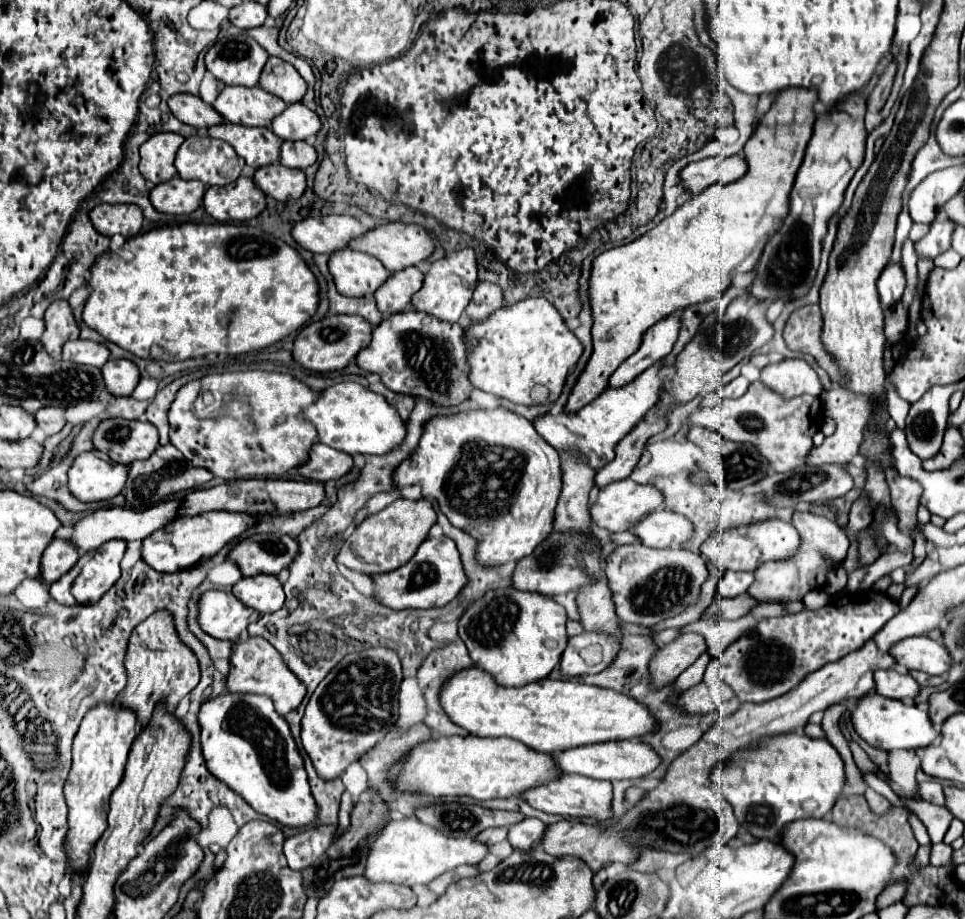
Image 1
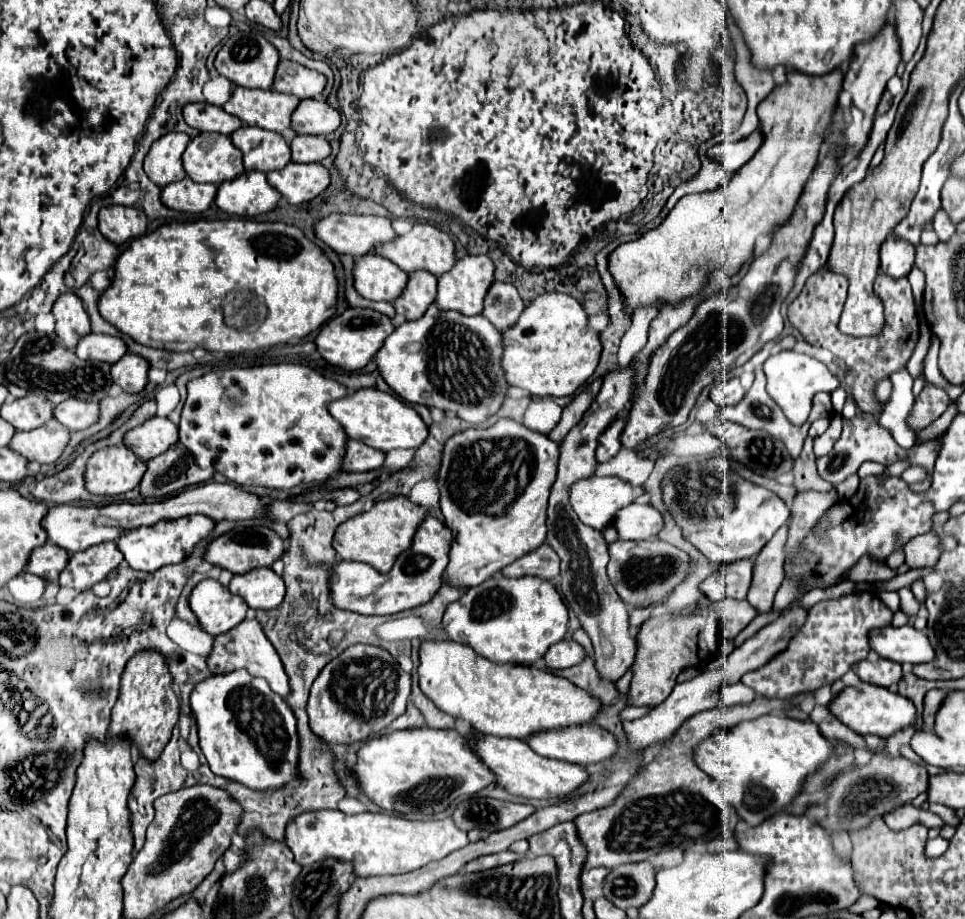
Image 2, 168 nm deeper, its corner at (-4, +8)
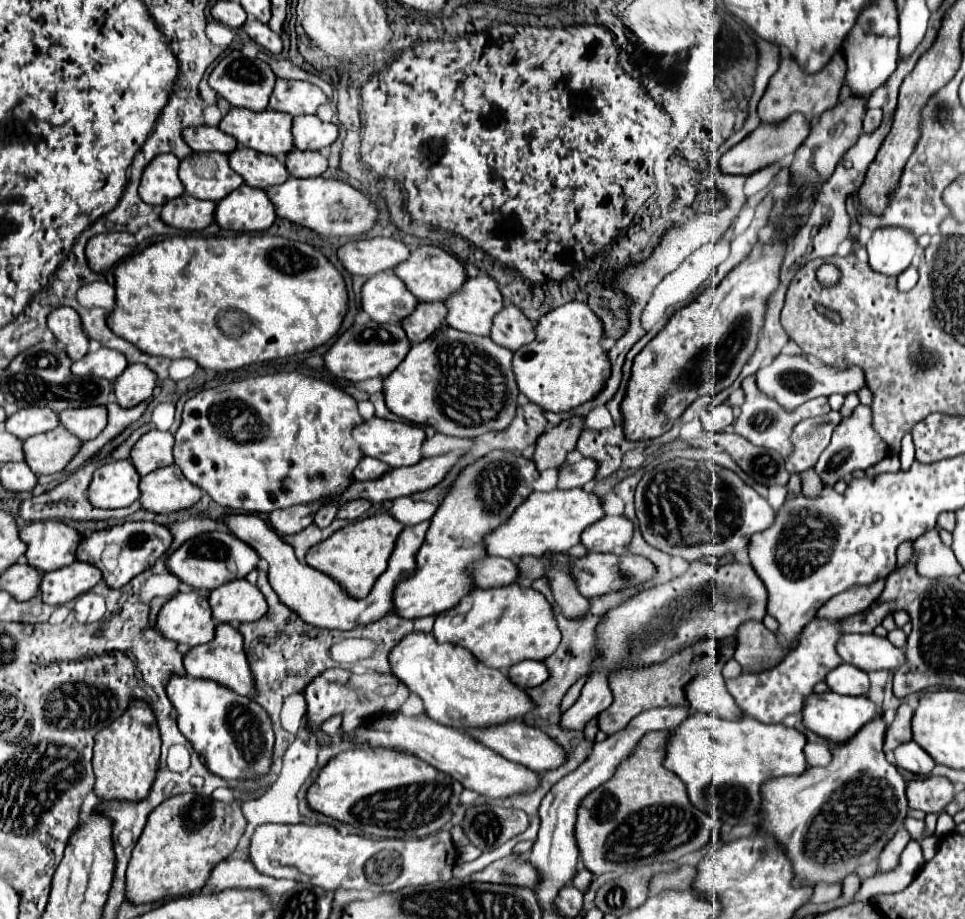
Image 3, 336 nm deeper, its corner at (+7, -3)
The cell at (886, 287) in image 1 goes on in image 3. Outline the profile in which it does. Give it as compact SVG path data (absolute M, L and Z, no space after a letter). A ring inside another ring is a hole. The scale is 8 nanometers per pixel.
M876 228L866 244L870 266L886 276L904 272L918 250L918 240L908 228Z

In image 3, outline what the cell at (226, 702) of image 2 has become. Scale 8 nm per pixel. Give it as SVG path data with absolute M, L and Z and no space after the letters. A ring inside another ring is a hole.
M172 674L166 694L178 712L178 728L204 758L208 770L224 780L256 778L270 768L274 732L268 714L248 696L240 696L212 680Z

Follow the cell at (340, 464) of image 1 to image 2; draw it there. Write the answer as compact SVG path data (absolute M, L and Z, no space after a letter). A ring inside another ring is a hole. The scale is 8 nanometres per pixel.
M347 441L345 453L341 459L341 471L349 473L365 473L377 469L385 459L385 453L379 449L373 449L369 445L363 445L361 441Z

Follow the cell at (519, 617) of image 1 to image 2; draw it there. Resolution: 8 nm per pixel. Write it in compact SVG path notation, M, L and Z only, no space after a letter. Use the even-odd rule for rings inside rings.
M539 577L487 579L471 587L459 601L447 607L443 627L447 637L469 645L477 655L493 663L533 665L543 659L549 645L563 641L569 611L555 585Z

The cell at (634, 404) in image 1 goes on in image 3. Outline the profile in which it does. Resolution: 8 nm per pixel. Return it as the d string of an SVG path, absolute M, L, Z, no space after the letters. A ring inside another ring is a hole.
M581 460L574 464L569 464L558 470L558 490L568 490L568 488L580 488L586 482L594 480L596 474L596 464L592 460Z

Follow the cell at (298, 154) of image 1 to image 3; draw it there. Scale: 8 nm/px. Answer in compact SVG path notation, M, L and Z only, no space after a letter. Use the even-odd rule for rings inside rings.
M296 148L286 154L284 164L294 178L322 176L324 170L328 168L328 160L320 152L302 152Z

